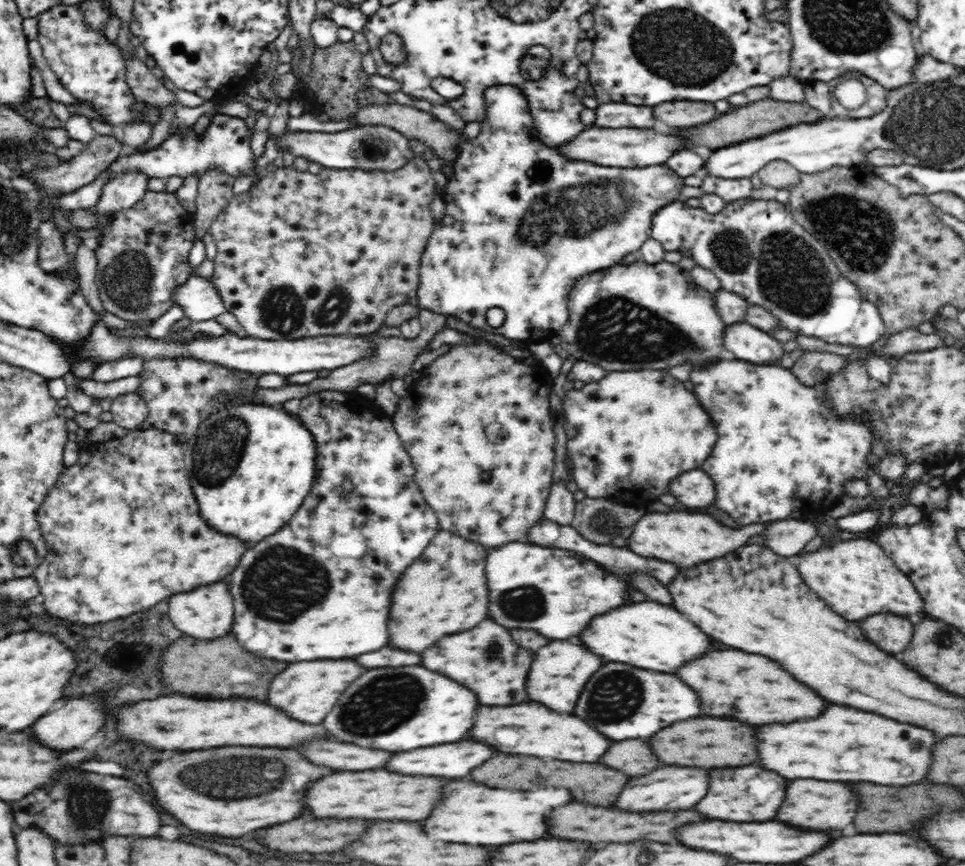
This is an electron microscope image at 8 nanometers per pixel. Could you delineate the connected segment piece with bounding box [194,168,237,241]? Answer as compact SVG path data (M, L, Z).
M208 168L204 174L201 174L195 200L198 211L194 215L196 238L200 241L208 234L212 222L234 198L236 180L236 177L220 168Z

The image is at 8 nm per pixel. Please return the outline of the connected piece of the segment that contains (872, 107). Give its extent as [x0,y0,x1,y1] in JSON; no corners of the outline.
[827,70,886,119]

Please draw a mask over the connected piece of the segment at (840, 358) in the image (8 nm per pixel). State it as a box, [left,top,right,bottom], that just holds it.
[789,351,846,386]

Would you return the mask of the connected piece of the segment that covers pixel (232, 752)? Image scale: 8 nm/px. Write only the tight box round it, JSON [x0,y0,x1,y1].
[150,748,334,838]

